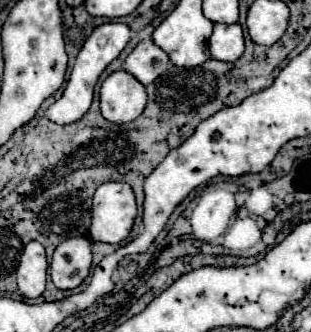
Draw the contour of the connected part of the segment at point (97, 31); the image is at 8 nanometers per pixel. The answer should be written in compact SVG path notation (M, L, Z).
M103 23L99 27L93 29L93 33L85 39L77 59L75 59L75 67L69 75L67 87L63 89L63 95L45 111L45 117L57 125L67 125L67 123L75 123L79 121L87 109L91 107L91 99L93 99L93 87L101 75L101 71L119 57L119 53L125 49L125 45L129 43L129 27L123 23Z

